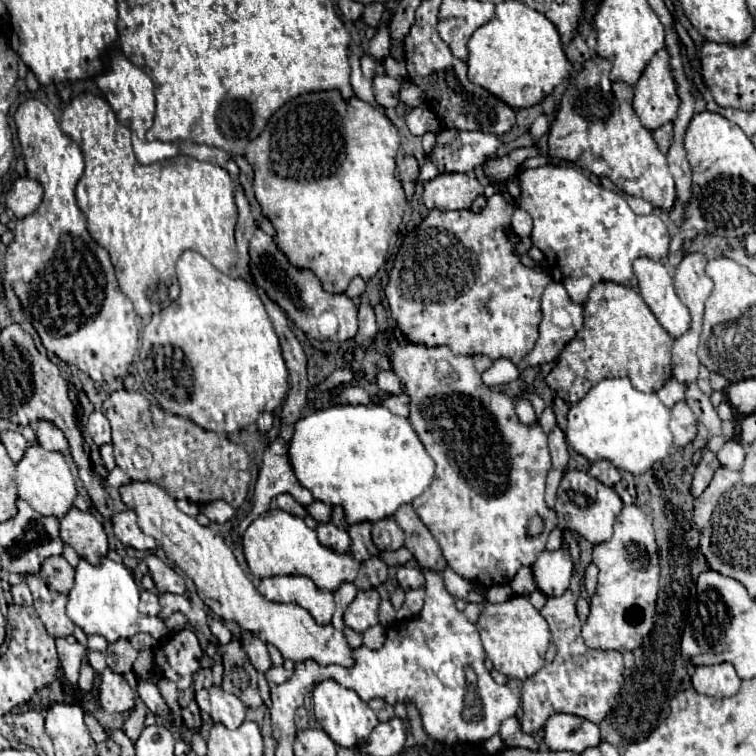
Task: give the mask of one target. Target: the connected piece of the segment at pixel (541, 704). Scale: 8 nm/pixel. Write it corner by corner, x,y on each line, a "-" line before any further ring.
567,529
561,533
561,539
563,539
563,543
567,543
571,559
575,563
575,575
571,579
569,589
559,597
547,597
547,603
541,609
541,615
547,619
547,623
551,627
557,655
555,655
553,663
541,667
535,675
525,679
525,683
523,683
521,727
525,733
533,733
533,731
541,729
553,713
573,713
573,715
585,717
593,723
599,723
609,713
613,699
623,685
621,653
619,651
595,651
595,649
589,649
583,645
583,637
581,637
583,623
579,621
579,617
575,613
575,603
579,599
579,581
581,581
581,577
579,577
579,545
577,545
575,535

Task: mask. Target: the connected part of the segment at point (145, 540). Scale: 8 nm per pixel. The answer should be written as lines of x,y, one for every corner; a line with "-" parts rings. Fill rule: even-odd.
129,509
113,515
113,529
115,529
115,537
127,547
135,547
139,551
149,551
149,549
157,547
155,539
149,539
149,535
145,535
137,527
135,515

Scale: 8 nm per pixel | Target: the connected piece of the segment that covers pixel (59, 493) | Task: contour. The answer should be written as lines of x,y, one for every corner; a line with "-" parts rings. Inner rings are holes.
29,445
27,451
23,453
23,459
15,465
15,469
17,469
17,477
15,477
17,495
23,501
27,501
37,513
55,515
61,519
73,507
77,489
75,489
73,475
59,451
47,451
41,445

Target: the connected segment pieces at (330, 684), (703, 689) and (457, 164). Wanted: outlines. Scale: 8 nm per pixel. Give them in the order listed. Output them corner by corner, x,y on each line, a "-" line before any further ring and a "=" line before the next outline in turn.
325,679
315,685
313,707
321,729
341,747
355,747
359,741
365,741
369,733
379,725
379,719
371,711
371,707
365,701
361,701
361,697
353,689
339,687
339,683
335,683
333,679
=
731,663
697,667
691,681
697,693
709,697
731,697
741,687
741,679
=
443,129
437,135
437,147
433,151
433,157
439,173
469,173
475,167
483,165
489,157
493,157
497,147
497,135
487,135
483,131

